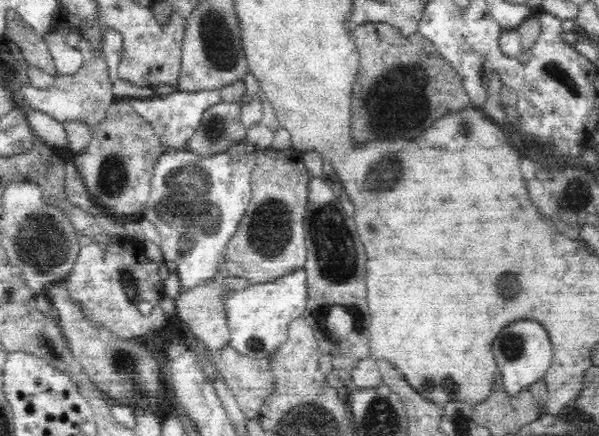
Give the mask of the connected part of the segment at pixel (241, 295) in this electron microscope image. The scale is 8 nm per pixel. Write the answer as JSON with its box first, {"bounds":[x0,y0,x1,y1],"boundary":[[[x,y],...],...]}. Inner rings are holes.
{"bounds":[200,265,306,358],"boundary":[[[219,265],[212,276],[201,281],[200,286],[210,287],[217,292],[231,336],[229,346],[243,358],[263,358],[273,354],[286,340],[286,324],[302,315],[306,300],[306,274],[302,267],[290,274],[278,277],[274,282],[256,283],[252,288],[230,287],[229,271]]]}

